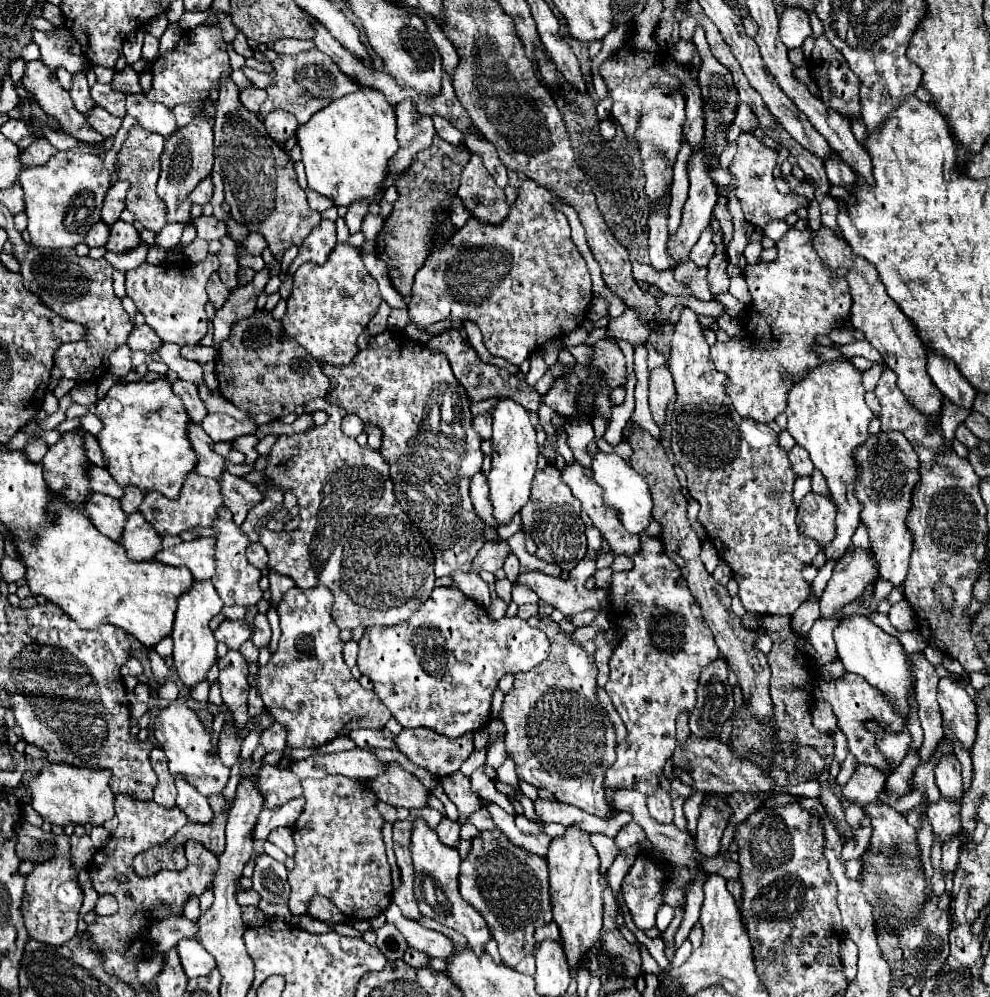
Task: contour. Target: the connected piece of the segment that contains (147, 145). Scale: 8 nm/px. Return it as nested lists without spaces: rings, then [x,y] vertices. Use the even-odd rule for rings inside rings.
[[[135,124],[129,130],[129,136],[117,156],[117,178],[127,180],[131,184],[131,190],[127,192],[127,210],[133,212],[135,220],[139,220],[153,234],[159,234],[161,228],[167,224],[165,204],[155,192],[155,184],[159,178],[159,156],[163,152],[163,144],[165,144],[165,138],[161,134],[149,132],[141,124]]]

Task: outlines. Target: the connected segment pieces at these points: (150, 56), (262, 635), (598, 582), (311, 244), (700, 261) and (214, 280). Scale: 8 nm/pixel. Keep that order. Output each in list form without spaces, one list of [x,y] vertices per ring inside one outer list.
[[[145,32],[145,44],[141,48],[141,58],[151,64],[159,58],[159,40],[155,36],[151,36],[149,32]]]
[[[257,614],[255,616],[255,634],[253,634],[253,644],[257,648],[263,648],[269,644],[271,640],[271,626],[269,626],[269,620],[265,618],[265,614]]]
[[[610,567],[597,570],[593,575],[596,588],[608,588],[610,585],[612,573],[613,570]]]
[[[323,220],[317,228],[313,228],[309,238],[305,238],[305,242],[301,244],[299,254],[297,254],[295,262],[289,266],[289,270],[297,270],[305,262],[323,264],[329,258],[329,254],[333,252],[335,246],[337,246],[337,240],[335,240],[335,222]]]
[[[707,228],[707,230],[701,234],[699,242],[693,246],[693,250],[691,250],[689,258],[691,258],[697,266],[707,266],[707,264],[709,264],[709,260],[711,260],[711,256],[713,256],[713,252],[715,252],[715,244],[713,244],[713,230],[711,230],[711,228]]]
[[[211,274],[209,282],[207,282],[207,294],[209,294],[209,302],[215,306],[215,310],[219,310],[229,296],[229,290],[225,288],[225,284],[221,282],[219,274]]]

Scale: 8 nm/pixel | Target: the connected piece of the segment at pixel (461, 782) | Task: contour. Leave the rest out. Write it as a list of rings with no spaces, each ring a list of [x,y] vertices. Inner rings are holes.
[[[455,772],[447,778],[443,778],[441,784],[443,784],[449,800],[459,810],[459,820],[457,820],[459,824],[465,824],[467,818],[483,806],[481,798],[471,790],[471,780],[463,772]]]

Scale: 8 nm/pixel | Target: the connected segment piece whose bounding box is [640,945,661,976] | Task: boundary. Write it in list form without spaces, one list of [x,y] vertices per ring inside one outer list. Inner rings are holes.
[[[641,945],[640,947],[640,953],[642,957],[642,966],[641,966],[642,974],[640,976],[644,976],[647,973],[654,973],[656,975],[659,975],[660,974],[659,972],[661,971],[659,965],[651,957],[649,952],[643,945]]]

